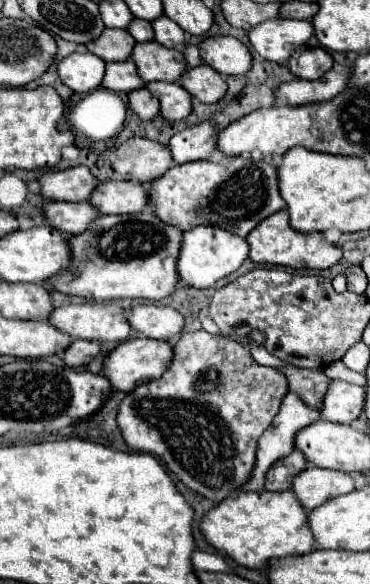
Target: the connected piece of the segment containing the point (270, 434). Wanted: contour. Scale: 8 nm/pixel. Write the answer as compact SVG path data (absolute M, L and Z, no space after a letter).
M288 393L284 399L282 399L282 407L278 411L278 415L274 417L270 429L266 429L262 433L262 437L258 439L258 449L256 449L256 465L254 465L254 471L250 475L250 481L246 481L238 491L262 491L264 487L264 473L270 469L270 465L274 461L278 461L278 457L284 457L286 453L292 453L294 451L294 433L298 431L298 427L304 427L304 425L310 425L314 421L320 419L320 413L316 409L310 409L306 407L302 401L298 401L298 397L294 393Z

